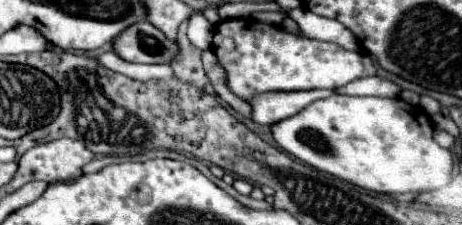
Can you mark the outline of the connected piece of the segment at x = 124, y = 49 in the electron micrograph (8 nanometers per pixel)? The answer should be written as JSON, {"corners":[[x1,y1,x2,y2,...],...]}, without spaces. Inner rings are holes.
{"corners":[[136,22,114,40,114,52,128,62,170,64,176,60,180,48,178,42,166,38,166,34,150,22]]}

